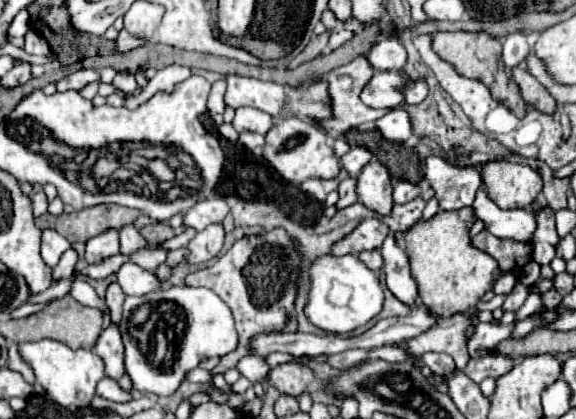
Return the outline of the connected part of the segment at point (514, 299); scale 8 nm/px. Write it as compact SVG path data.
M517 283L517 285L513 287L513 291L507 295L507 299L505 299L505 303L503 303L503 311L513 311L513 313L515 313L515 311L519 311L519 309L521 309L521 305L525 303L527 295L529 295L527 285Z

